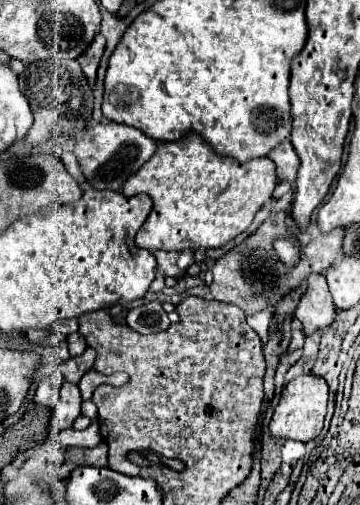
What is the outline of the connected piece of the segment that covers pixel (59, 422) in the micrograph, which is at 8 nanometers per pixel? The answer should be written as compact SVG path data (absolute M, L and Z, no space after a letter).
M64 380L60 388L60 402L52 412L52 430L60 432L64 428L70 428L76 416L80 416L80 404L82 398L80 398L78 384Z

